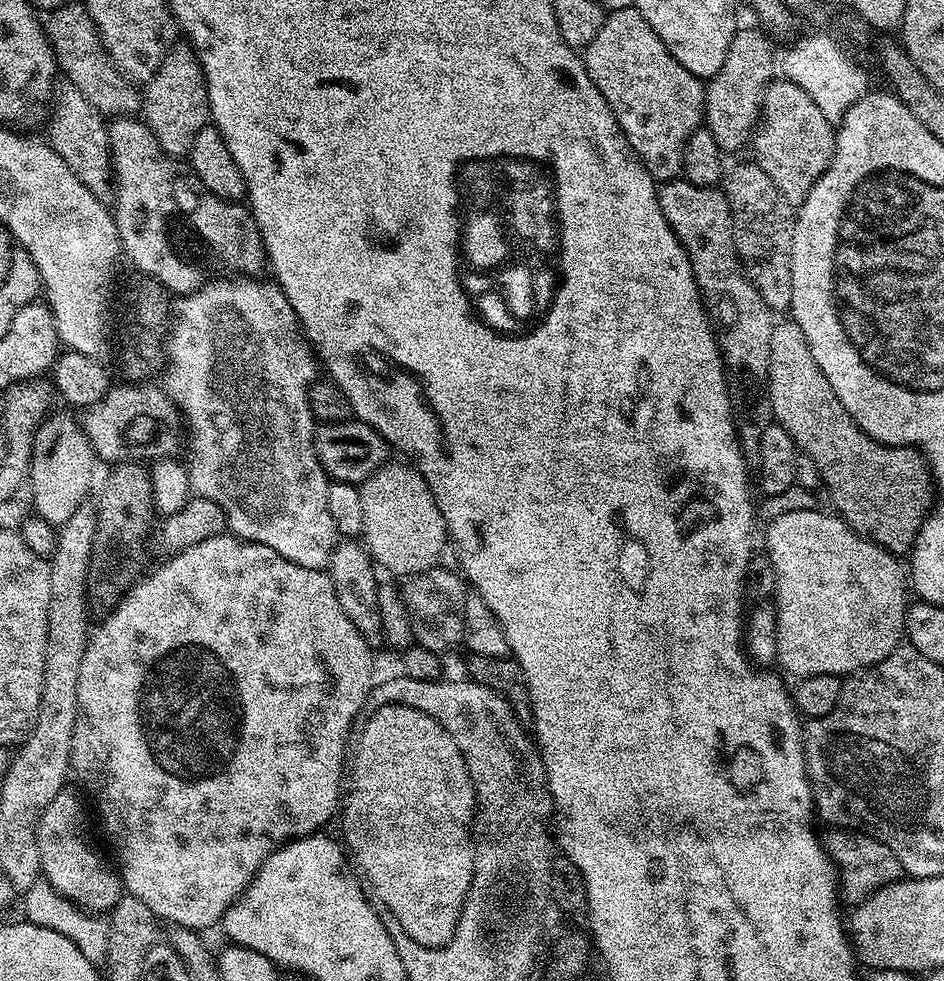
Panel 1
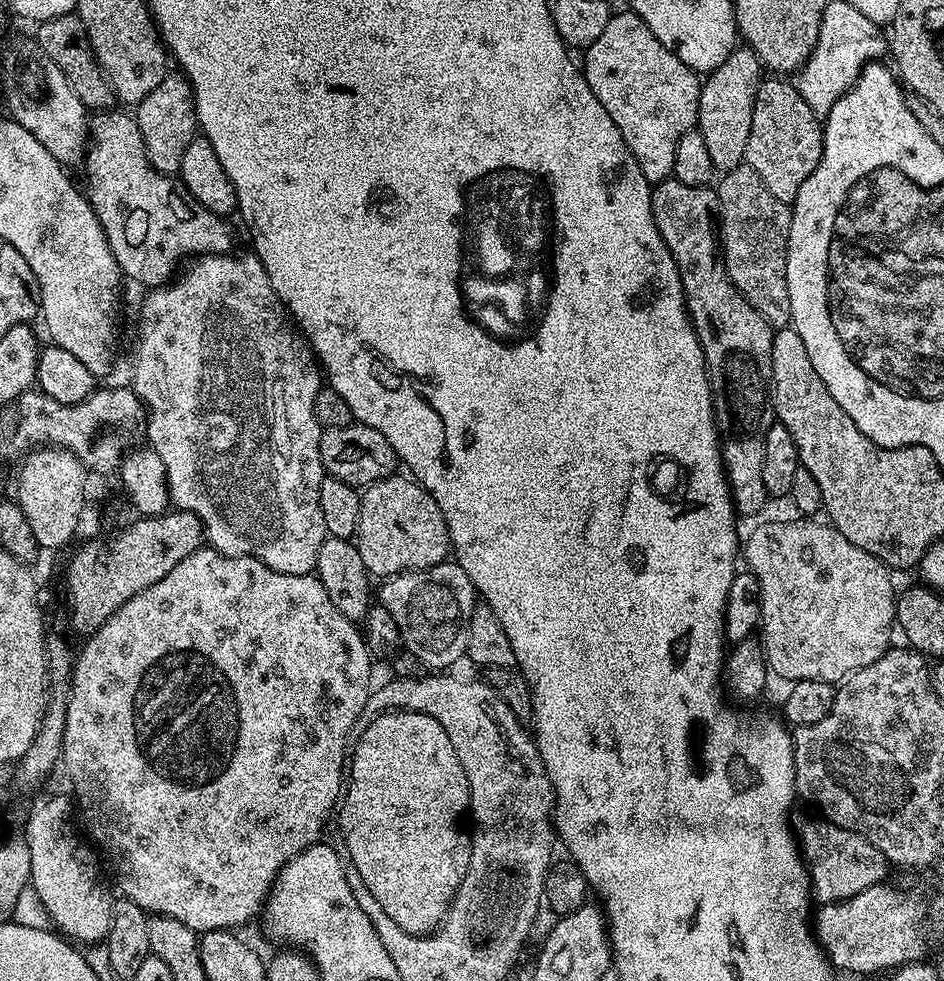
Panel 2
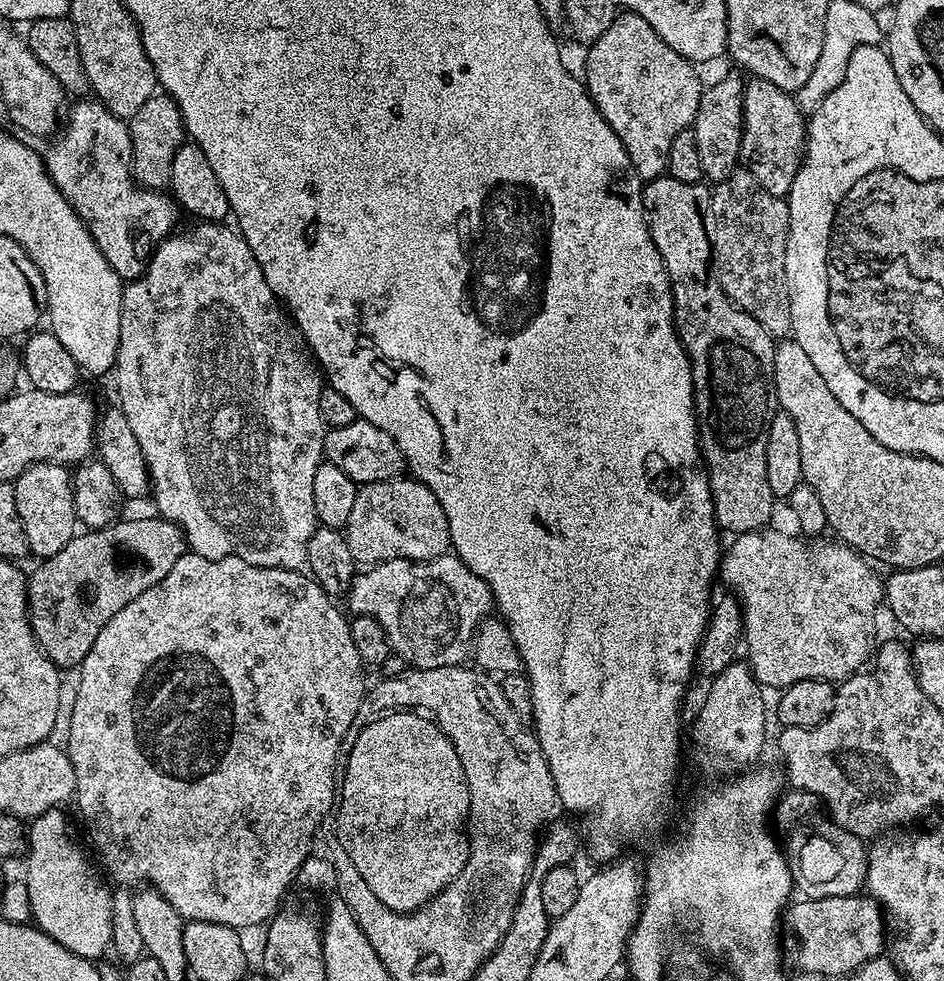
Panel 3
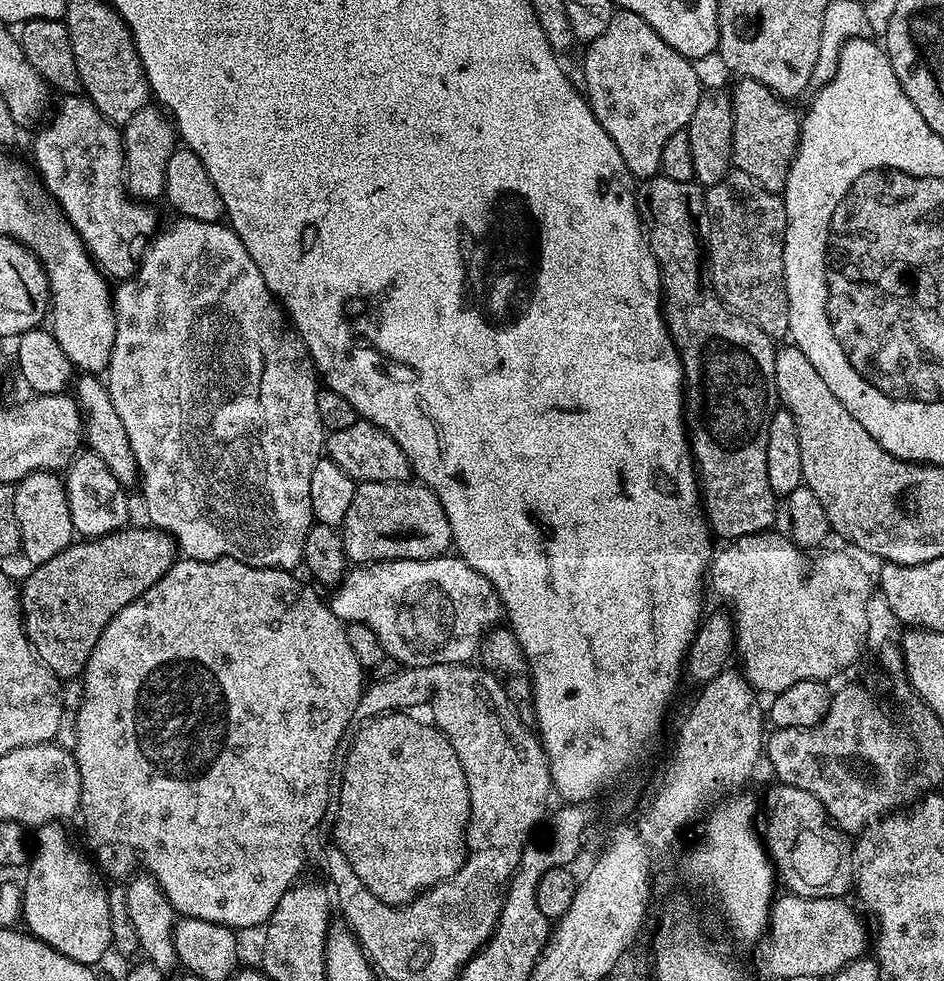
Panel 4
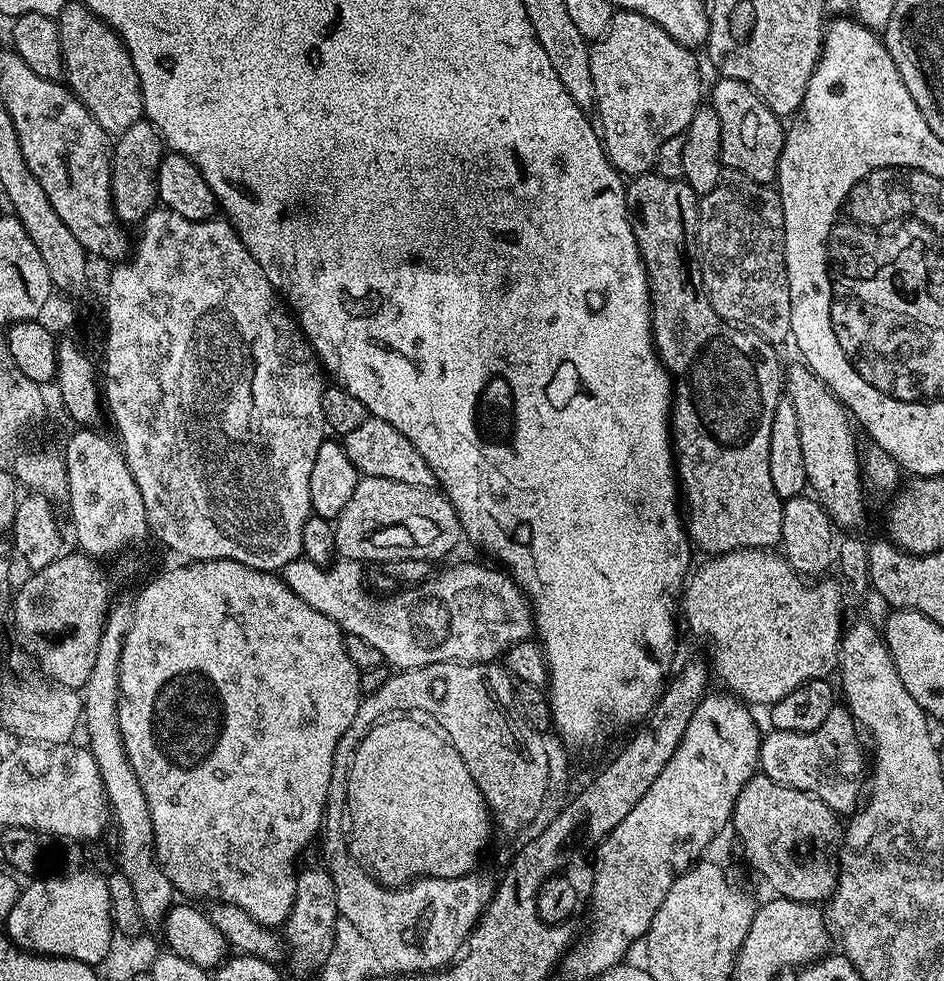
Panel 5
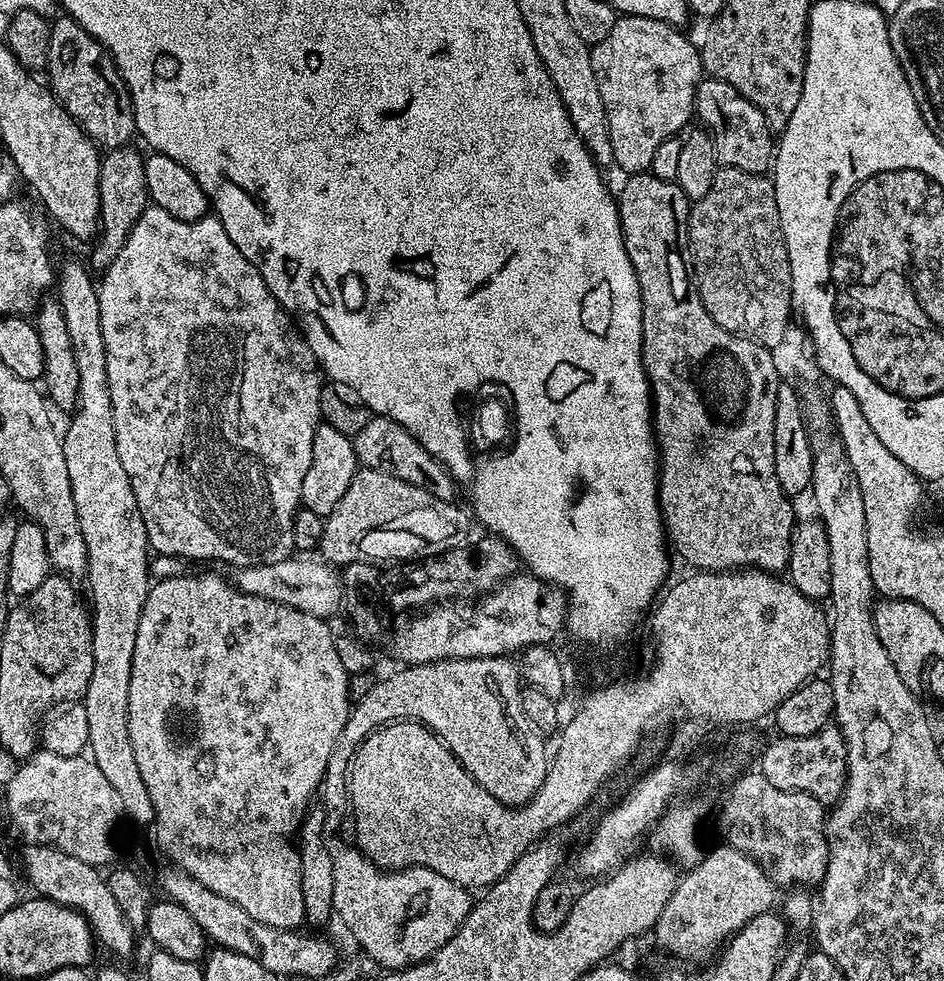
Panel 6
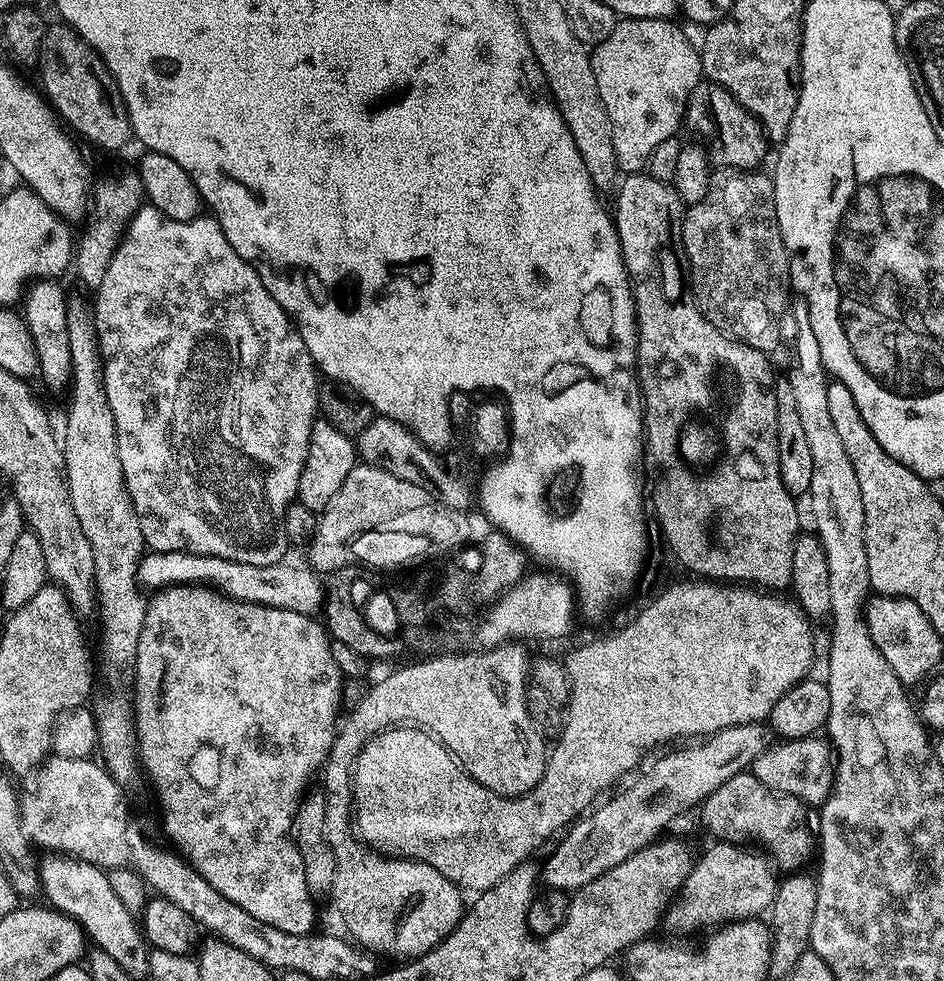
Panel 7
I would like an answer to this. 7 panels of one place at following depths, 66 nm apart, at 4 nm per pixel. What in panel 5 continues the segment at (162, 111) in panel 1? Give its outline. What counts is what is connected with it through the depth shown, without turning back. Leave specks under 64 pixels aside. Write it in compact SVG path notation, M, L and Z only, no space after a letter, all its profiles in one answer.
M143 118L134 122L130 130L115 137L112 150L112 211L121 224L139 225L157 207L156 171L160 169L160 159L165 154L166 145L160 139L160 133Z

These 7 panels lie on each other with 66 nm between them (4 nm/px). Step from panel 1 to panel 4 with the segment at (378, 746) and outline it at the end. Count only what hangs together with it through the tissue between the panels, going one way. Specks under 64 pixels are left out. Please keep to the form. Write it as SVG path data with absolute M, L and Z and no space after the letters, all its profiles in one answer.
M403 711L389 712L383 716L378 716L374 720L367 721L364 728L352 740L352 749L348 752L348 757L344 760L344 777L338 780L338 796L340 792L340 809L336 812L336 837L334 843L342 850L342 854L348 859L348 865L362 878L366 890L374 894L382 902L387 904L402 905L410 900L416 899L421 892L441 884L443 880L448 880L459 870L466 859L466 841L468 839L468 827L472 818L472 806L470 804L470 794L468 793L468 779L462 770L462 762L458 762L458 754L454 754L454 746L444 736L439 728L431 723L423 724L420 720L415 720L415 715L405 714Z

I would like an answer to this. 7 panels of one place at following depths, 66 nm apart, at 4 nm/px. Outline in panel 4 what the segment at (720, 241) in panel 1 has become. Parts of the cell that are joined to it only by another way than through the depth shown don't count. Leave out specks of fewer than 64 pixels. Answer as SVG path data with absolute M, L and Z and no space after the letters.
M657 174L639 181L635 193L636 213L660 267L664 325L668 327L668 337L680 356L680 369L684 372L684 426L700 485L704 518L709 529L724 542L769 531L775 525L772 523L776 520L778 504L774 490L770 490L770 477L766 475L766 437L770 435L770 418L778 407L774 382L777 345L773 337L736 315L706 287L702 275L702 241L694 216L692 220L692 200L701 199L701 189L695 183L674 182L674 178Z

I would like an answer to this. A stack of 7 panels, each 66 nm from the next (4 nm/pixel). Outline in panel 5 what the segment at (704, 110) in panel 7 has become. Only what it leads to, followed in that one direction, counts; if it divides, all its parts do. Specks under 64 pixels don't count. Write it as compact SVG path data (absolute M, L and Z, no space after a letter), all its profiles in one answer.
M717 79L712 88L710 106L720 119L720 163L725 169L735 170L741 176L754 178L754 182L771 185L780 168L780 155L784 145L785 125L774 115L770 106L750 86L737 80Z

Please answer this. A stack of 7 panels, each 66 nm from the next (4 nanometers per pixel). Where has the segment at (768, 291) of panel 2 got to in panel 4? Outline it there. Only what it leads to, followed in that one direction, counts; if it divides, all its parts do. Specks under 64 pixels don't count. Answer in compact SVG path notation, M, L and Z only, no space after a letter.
M732 170L722 178L722 182L711 185L703 193L703 204L704 217L699 217L698 235L706 257L706 272L710 277L711 291L732 312L743 316L749 324L758 326L767 336L787 337L790 306L784 281L784 235L788 219L783 195L766 190L766 186L754 182L750 174Z

